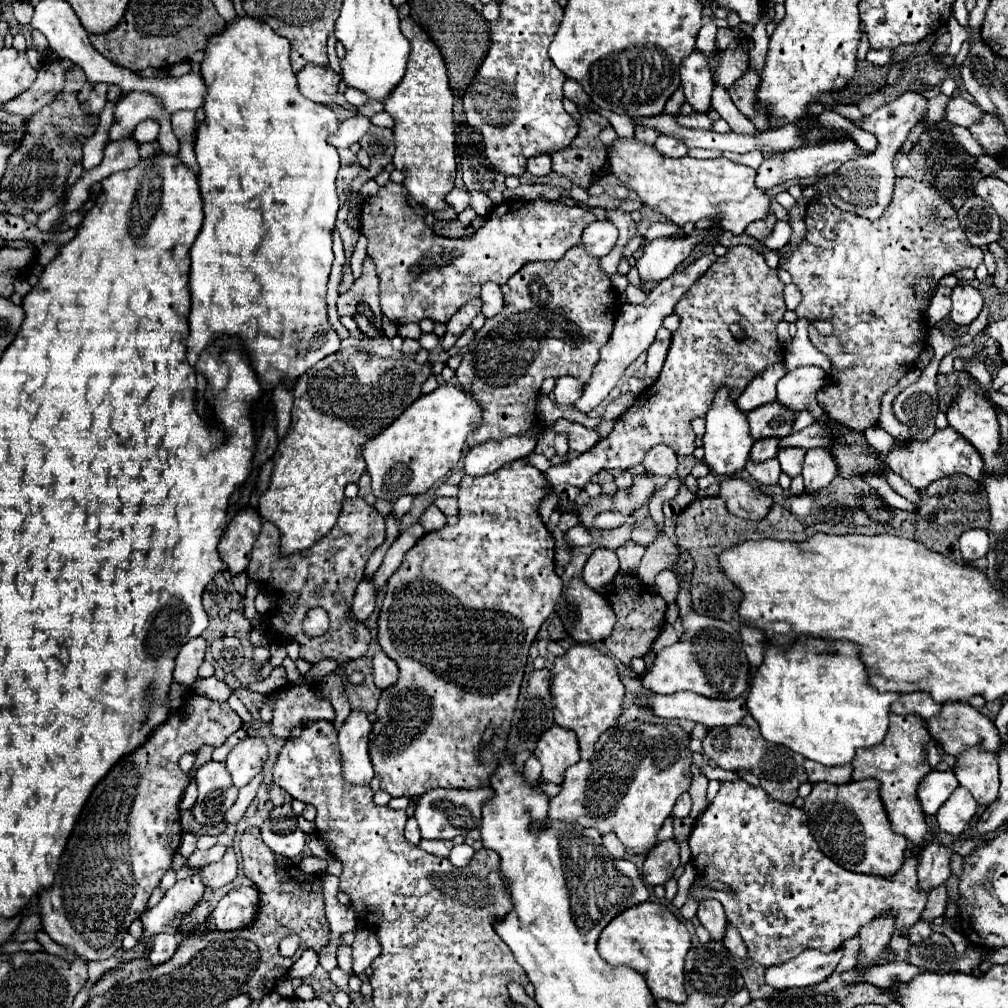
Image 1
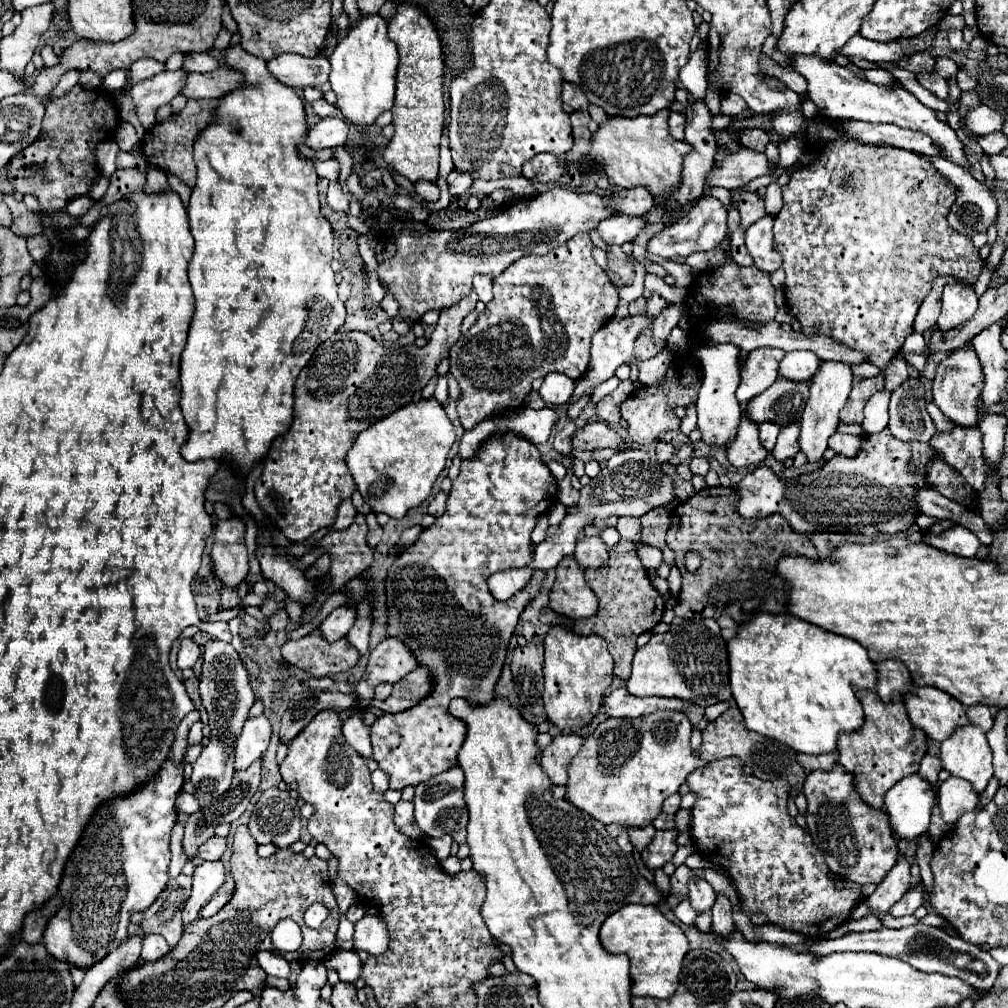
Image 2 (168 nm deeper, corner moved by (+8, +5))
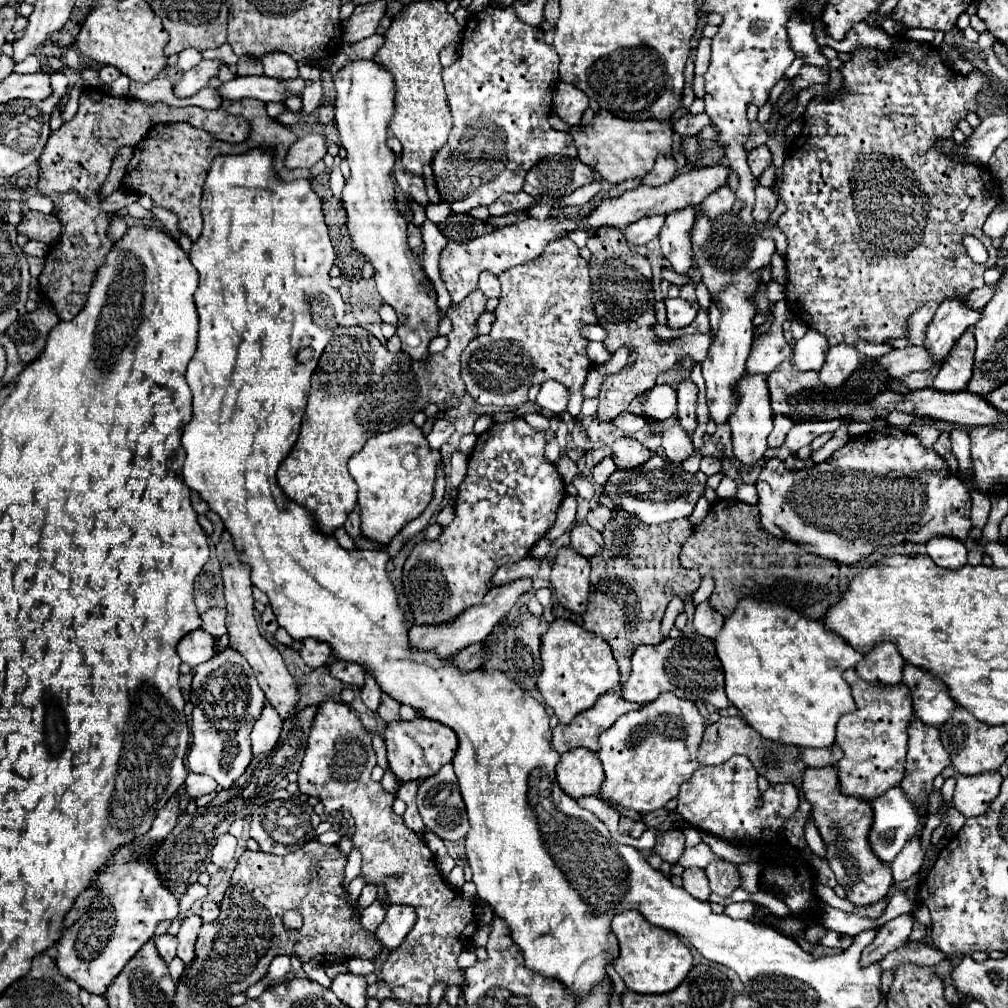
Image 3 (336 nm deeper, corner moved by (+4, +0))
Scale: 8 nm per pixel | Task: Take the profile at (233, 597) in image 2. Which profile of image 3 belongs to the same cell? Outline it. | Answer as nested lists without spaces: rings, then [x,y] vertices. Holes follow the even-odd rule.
[[[210,608],[206,612],[200,614],[202,616],[202,630],[220,638],[226,634],[226,624],[224,624],[224,618],[226,618],[226,610],[222,608]]]

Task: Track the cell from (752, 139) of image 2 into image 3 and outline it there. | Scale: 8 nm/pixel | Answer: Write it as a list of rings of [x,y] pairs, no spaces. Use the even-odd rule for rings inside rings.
[[[758,146],[758,148],[748,152],[748,166],[756,178],[760,178],[760,174],[764,172],[764,168],[770,162],[772,162],[772,154],[770,154],[768,146]]]

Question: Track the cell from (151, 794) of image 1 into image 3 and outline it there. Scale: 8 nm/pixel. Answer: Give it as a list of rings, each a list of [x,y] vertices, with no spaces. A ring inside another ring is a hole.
[[[170,798],[156,816],[150,832],[136,838],[132,844],[122,846],[114,854],[112,864],[108,864],[96,878],[96,884],[100,886],[96,902],[74,926],[64,930],[56,944],[56,966],[60,974],[74,980],[90,994],[102,996],[136,950],[140,950],[154,936],[156,926],[162,920],[174,920],[180,912],[178,900],[162,886],[152,864],[154,846],[176,826],[180,812],[176,804],[178,802]]]

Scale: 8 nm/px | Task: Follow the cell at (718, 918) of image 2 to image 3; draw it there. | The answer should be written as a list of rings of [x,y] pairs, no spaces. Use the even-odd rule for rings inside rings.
[[[716,860],[706,866],[706,876],[710,882],[710,890],[720,896],[730,896],[740,886],[738,868],[732,862]]]

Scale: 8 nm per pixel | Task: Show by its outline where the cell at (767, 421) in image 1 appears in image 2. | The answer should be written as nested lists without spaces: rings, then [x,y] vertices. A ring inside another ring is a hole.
[[[778,377],[768,391],[750,399],[744,413],[754,423],[776,423],[778,427],[786,427],[800,421],[800,413],[808,401],[808,385],[794,383]]]

